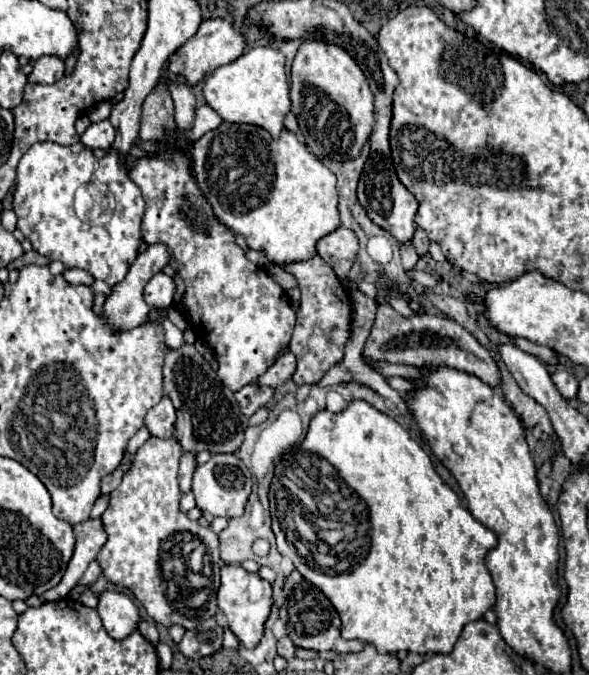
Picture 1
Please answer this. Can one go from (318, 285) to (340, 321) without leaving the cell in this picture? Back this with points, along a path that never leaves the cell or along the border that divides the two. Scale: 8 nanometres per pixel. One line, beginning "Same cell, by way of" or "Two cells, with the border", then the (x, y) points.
Same cell, by way of (326, 309)

